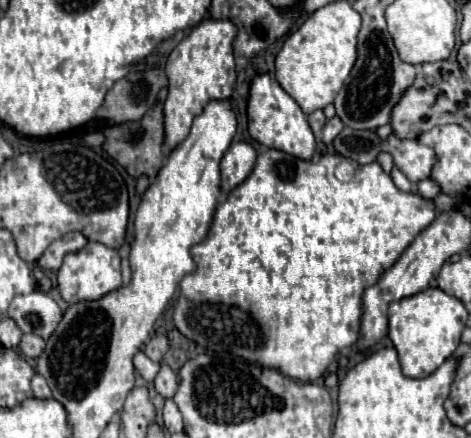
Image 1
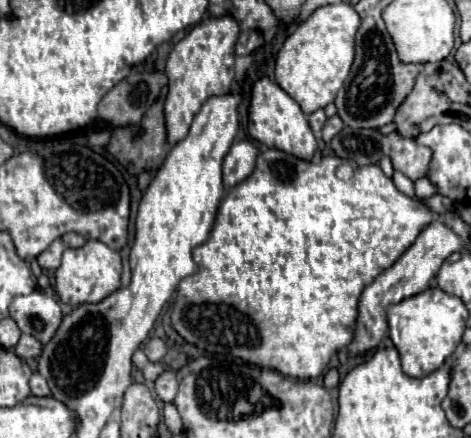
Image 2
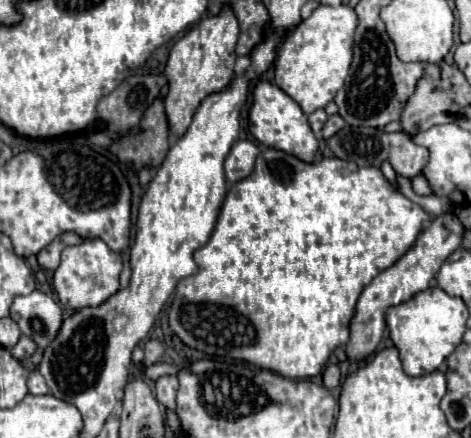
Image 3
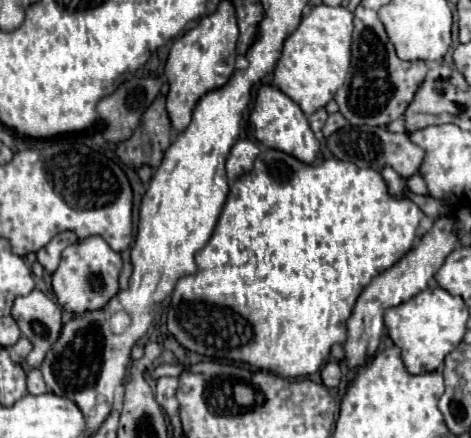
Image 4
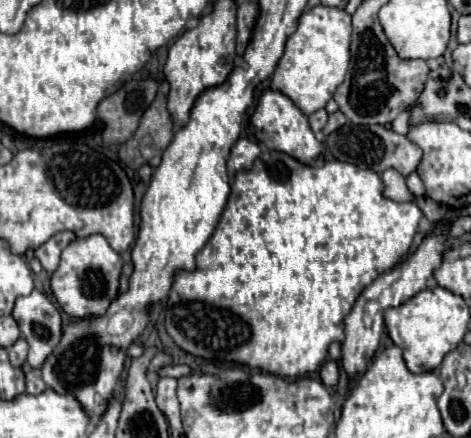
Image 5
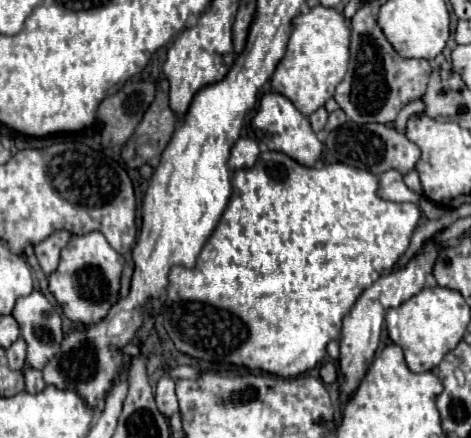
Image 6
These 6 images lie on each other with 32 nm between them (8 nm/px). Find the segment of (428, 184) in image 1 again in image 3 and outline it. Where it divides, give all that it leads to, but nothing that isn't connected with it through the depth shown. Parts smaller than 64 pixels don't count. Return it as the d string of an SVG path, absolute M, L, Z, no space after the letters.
M416 176L412 180L412 188L414 188L414 192L418 196L430 196L432 194L432 188L430 188L430 184L428 184L428 180L424 176Z

